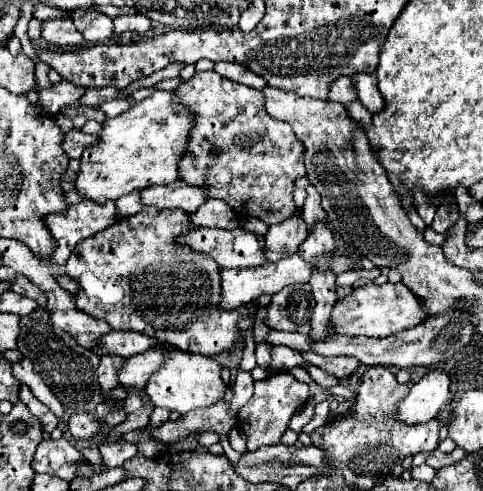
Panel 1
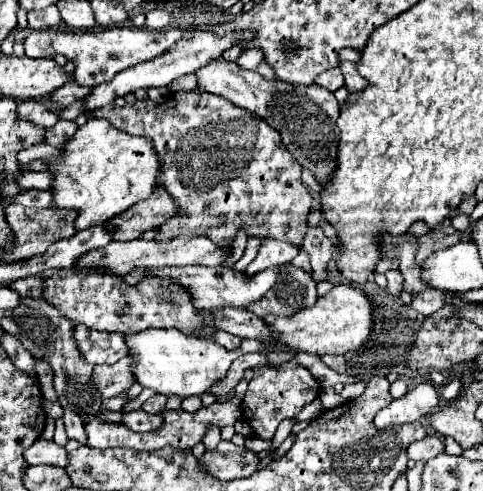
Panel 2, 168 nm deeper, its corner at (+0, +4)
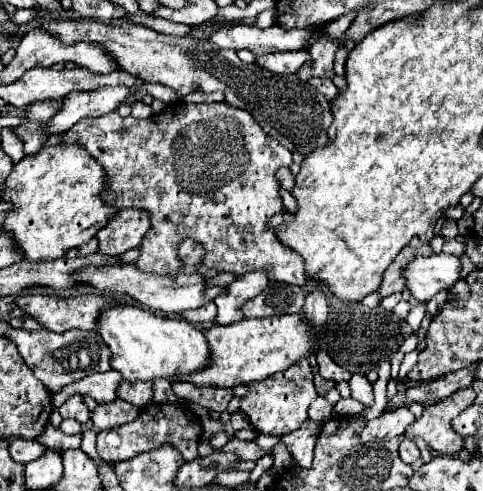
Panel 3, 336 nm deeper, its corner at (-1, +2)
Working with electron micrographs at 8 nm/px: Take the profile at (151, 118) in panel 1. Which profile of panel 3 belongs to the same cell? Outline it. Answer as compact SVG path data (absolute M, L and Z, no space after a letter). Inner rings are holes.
M59 144L59 146L47 146L39 150L37 154L25 156L21 162L15 164L13 172L7 178L7 196L3 200L9 200L15 204L15 208L7 214L7 220L3 228L17 240L17 244L23 248L27 260L53 260L61 258L69 248L77 248L81 244L87 244L101 228L109 224L109 220L119 214L121 210L111 206L103 200L103 192L109 190L107 174L103 166L79 144Z

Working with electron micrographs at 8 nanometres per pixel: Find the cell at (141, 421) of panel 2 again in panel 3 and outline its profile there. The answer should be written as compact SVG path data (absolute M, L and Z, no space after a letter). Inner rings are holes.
M115 400L111 404L99 404L91 412L91 420L97 430L111 430L121 424L133 422L137 418L137 414L139 414L137 406L133 406L125 400Z

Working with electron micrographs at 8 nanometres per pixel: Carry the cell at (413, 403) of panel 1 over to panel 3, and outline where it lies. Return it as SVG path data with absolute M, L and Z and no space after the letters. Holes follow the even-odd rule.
M397 408L397 410L385 412L383 416L367 422L367 426L361 432L361 440L373 442L373 440L387 440L391 436L399 436L405 432L405 428L413 420L415 420L415 416L407 408Z

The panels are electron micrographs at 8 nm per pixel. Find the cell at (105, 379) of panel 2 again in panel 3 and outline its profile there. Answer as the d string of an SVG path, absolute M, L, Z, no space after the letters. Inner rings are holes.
M109 370L103 374L95 374L95 376L87 376L83 380L77 380L73 384L67 384L61 392L57 392L53 396L53 406L59 408L67 396L73 394L81 394L81 396L91 396L95 398L99 404L109 404L113 400L117 400L117 388L121 384L123 376L117 370Z

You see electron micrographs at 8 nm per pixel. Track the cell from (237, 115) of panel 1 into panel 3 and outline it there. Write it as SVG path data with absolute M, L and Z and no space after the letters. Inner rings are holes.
M173 102L169 104L161 114L153 114L151 118L145 120L137 120L137 118L123 118L117 112L109 112L105 116L99 118L83 118L79 120L69 132L67 138L63 140L65 144L69 142L77 142L83 144L97 160L99 164L103 164L107 168L107 178L111 184L111 190L115 192L115 200L119 200L119 204L123 204L123 208L145 208L151 218L153 218L153 226L151 230L145 234L143 242L141 242L141 256L135 260L135 266L143 272L155 272L155 274L177 274L183 268L183 262L177 254L177 246L185 240L185 238L193 238L197 240L203 250L205 250L205 264L209 264L211 268L223 270L223 272L237 272L237 274L245 274L251 270L259 270L259 268L267 268L269 272L269 280L271 282L289 282L289 284L305 284L305 264L303 258L299 256L299 252L291 250L289 246L285 246L275 230L269 226L269 220L279 214L285 212L283 200L281 200L281 182L275 176L277 164L275 164L275 154L271 150L271 146L267 144L267 134L261 130L261 126L255 122L255 118L247 112L247 110L239 110L239 108L231 108L227 102L209 102L209 104L187 104L187 102Z

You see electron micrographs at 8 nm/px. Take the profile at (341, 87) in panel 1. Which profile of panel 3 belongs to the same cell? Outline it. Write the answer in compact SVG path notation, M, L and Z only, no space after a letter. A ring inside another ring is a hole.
M311 78L309 84L315 84L315 88L319 88L319 92L323 92L323 96L327 96L329 100L337 96L337 86L329 78Z

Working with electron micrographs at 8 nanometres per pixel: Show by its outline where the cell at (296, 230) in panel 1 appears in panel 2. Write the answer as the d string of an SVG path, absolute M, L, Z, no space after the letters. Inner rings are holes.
M266 238L264 246L260 246L260 250L258 250L258 256L246 268L246 274L258 274L258 272L262 272L270 266L290 264L292 258L298 252L300 250L296 246L292 246L290 242L280 242L280 240L274 240L274 238Z

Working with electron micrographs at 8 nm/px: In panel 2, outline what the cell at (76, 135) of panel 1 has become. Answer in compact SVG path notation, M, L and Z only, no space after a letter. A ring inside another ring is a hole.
M58 120L52 128L46 128L44 142L50 144L50 146L60 148L64 142L68 142L70 136L74 136L76 128L78 128L78 126L76 126L74 122L70 122L70 120Z

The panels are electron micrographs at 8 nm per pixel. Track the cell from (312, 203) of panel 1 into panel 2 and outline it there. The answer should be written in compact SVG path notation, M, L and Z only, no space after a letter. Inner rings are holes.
M308 228L304 242L302 242L302 250L306 250L306 254L310 256L314 282L326 280L328 262L334 256L334 244L330 238L324 236L322 228Z

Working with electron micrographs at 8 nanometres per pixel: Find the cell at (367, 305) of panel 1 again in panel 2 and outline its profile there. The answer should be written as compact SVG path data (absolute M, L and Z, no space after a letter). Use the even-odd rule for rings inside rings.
M338 284L328 294L320 296L314 306L300 310L290 318L274 318L270 314L270 318L262 318L262 320L270 326L272 332L272 338L268 342L284 344L288 348L286 352L266 354L268 366L276 368L288 362L290 358L294 358L298 352L324 356L324 354L346 354L350 350L360 348L372 332L372 306L364 292L356 290L350 284Z

